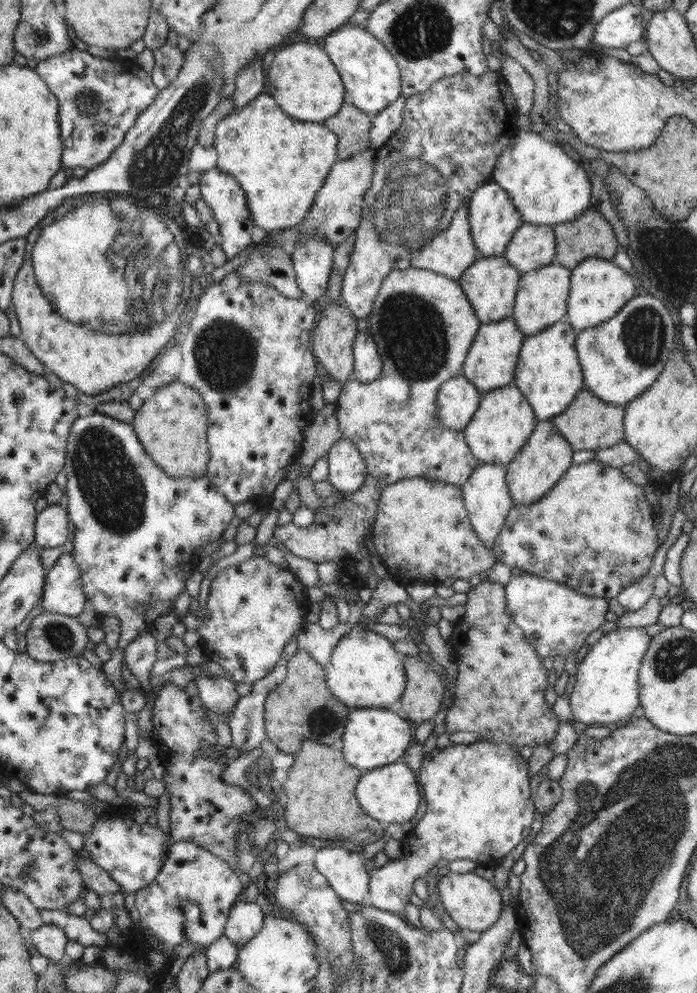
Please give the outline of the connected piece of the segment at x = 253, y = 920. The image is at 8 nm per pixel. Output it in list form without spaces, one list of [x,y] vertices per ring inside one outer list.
[[[242,898],[230,909],[223,935],[237,945],[246,944],[263,926],[265,914],[257,903],[248,903]]]

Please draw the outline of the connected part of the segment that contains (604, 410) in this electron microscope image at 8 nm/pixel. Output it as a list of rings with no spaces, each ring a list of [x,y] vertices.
[[[582,388],[573,398],[566,410],[557,414],[550,421],[557,432],[567,441],[572,450],[605,449],[624,441],[625,407],[608,404],[600,400],[592,391]]]

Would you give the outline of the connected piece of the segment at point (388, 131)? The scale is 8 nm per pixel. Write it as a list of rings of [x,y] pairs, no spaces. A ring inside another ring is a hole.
[[[401,96],[394,104],[373,114],[371,118],[371,129],[369,132],[370,148],[376,150],[388,143],[395,132],[402,125],[402,113],[404,113],[404,97]]]

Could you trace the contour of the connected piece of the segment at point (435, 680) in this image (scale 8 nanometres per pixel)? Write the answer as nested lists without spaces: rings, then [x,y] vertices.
[[[406,655],[401,661],[407,681],[400,704],[402,704],[402,710],[408,713],[407,718],[419,725],[425,720],[433,718],[442,709],[444,686],[440,680],[441,676],[432,671],[432,664],[424,662],[418,657],[410,657],[410,655]]]

